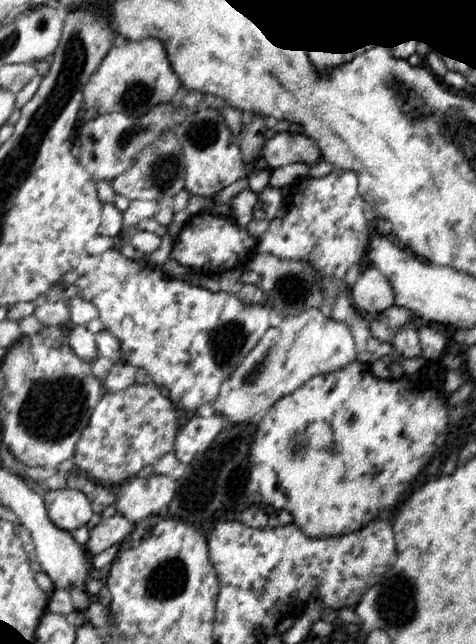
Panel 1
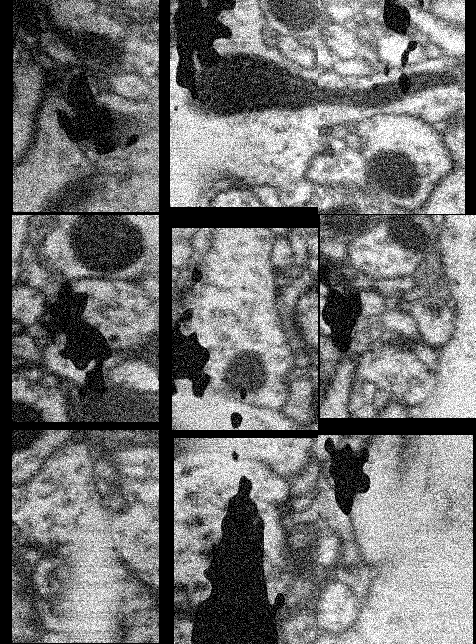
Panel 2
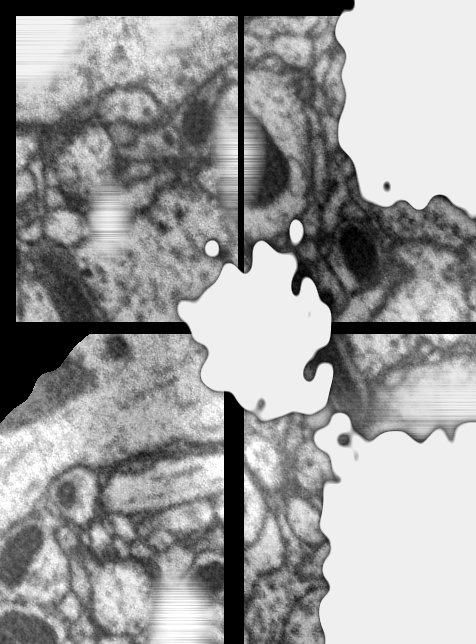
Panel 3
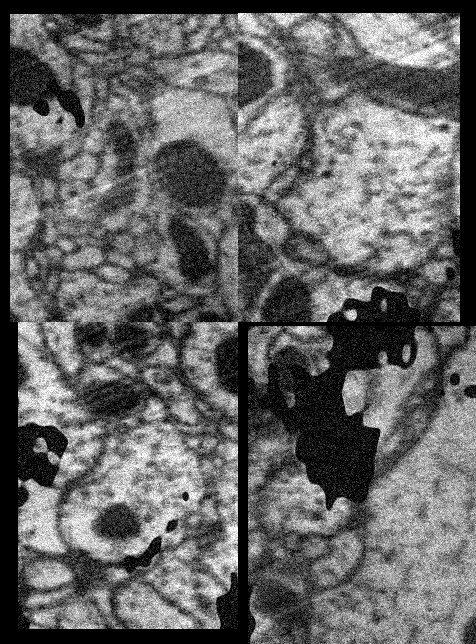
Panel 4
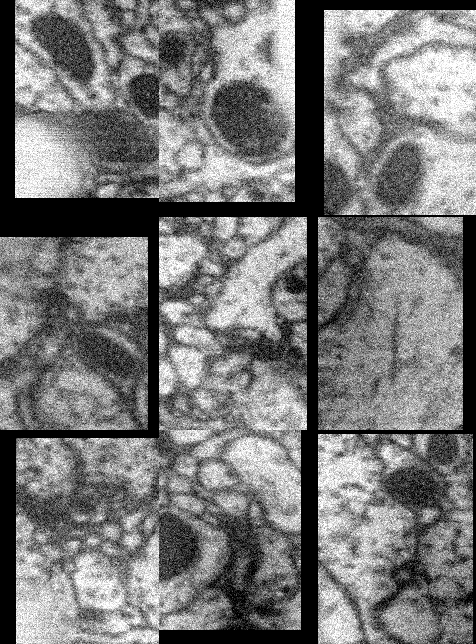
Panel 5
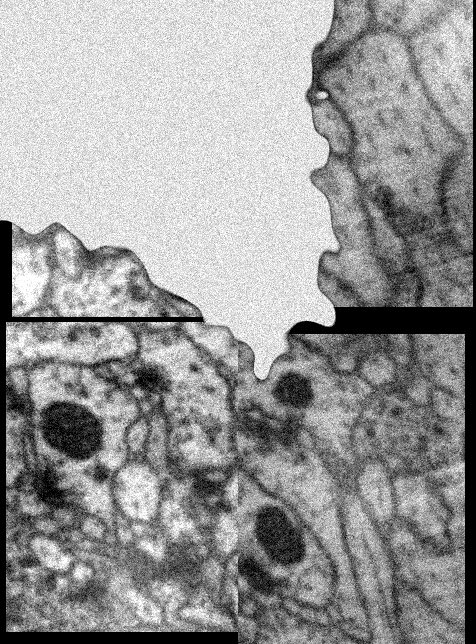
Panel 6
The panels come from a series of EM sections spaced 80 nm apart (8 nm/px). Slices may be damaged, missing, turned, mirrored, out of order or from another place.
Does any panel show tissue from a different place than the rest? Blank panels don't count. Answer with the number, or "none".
6

